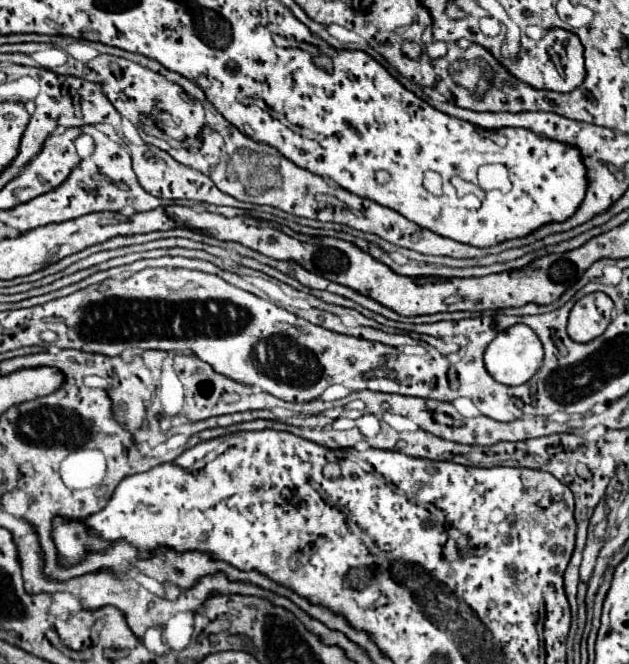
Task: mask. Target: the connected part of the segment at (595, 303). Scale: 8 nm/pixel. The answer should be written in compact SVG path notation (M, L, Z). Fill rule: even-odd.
M593 292L583 296L569 314L567 334L575 342L591 342L601 336L611 322L613 300L603 292Z

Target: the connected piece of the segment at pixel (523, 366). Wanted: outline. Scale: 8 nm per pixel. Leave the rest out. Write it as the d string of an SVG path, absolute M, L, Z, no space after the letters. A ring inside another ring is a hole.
M515 324L495 336L495 340L485 350L485 368L501 384L519 386L535 376L543 362L543 346L539 336L525 324Z

